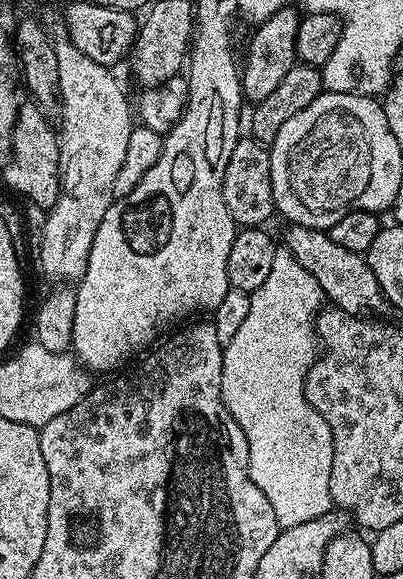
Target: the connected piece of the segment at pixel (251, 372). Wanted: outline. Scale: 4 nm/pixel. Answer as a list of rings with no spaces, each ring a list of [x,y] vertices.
[[[284,253],[282,257],[276,260],[273,264],[273,272],[269,272],[265,284],[261,284],[261,288],[254,290],[250,296],[249,316],[245,316],[241,328],[233,334],[233,340],[227,342],[223,348],[221,394],[225,400],[225,408],[229,408],[233,420],[237,420],[241,432],[245,432],[245,440],[249,444],[249,476],[253,480],[253,484],[257,484],[257,488],[261,488],[261,492],[265,492],[265,500],[269,500],[269,504],[273,504],[273,512],[277,516],[280,527],[286,528],[295,524],[305,524],[305,520],[317,520],[317,516],[321,516],[326,510],[332,509],[333,506],[329,492],[329,472],[333,468],[333,432],[329,428],[329,424],[325,424],[321,412],[317,412],[308,404],[307,396],[303,391],[307,373],[310,372],[311,365],[315,363],[317,357],[315,319],[318,318],[319,311],[324,309],[325,299],[317,280],[313,280],[313,276],[305,274],[297,260],[289,253]]]

